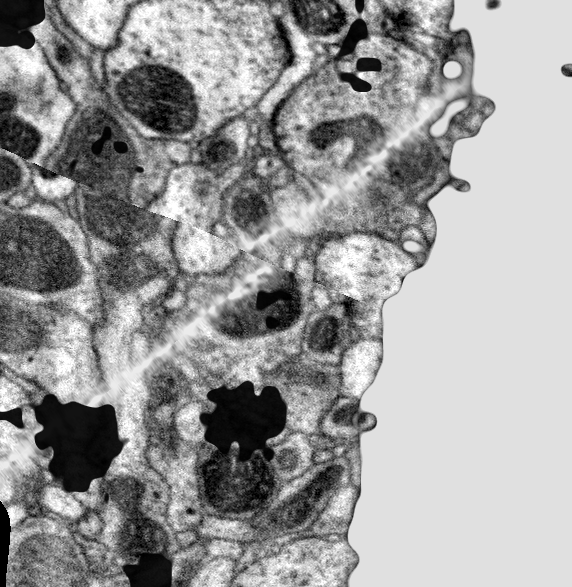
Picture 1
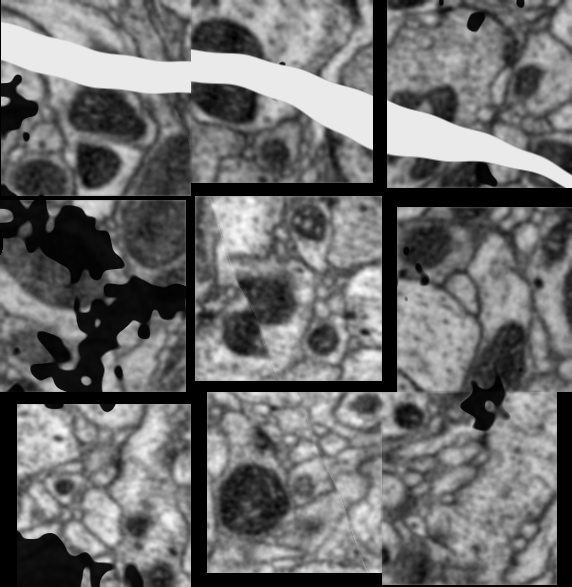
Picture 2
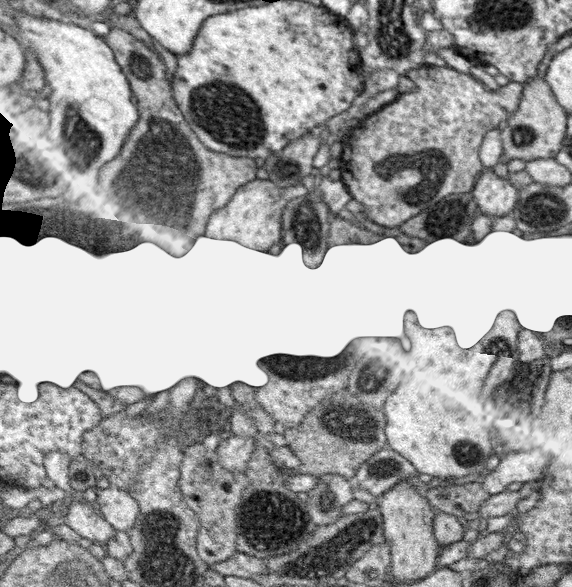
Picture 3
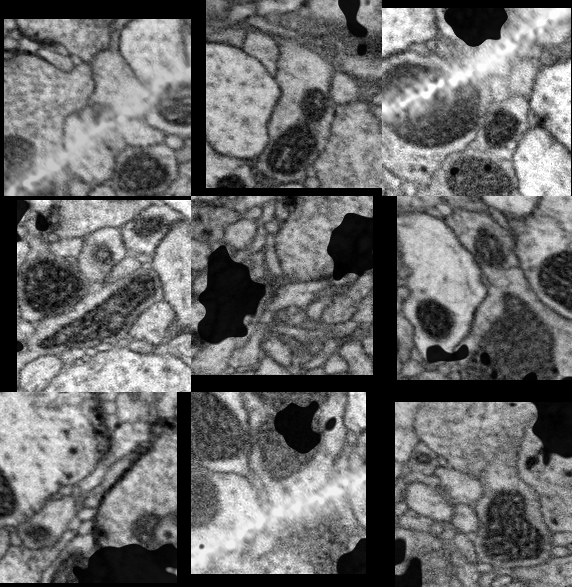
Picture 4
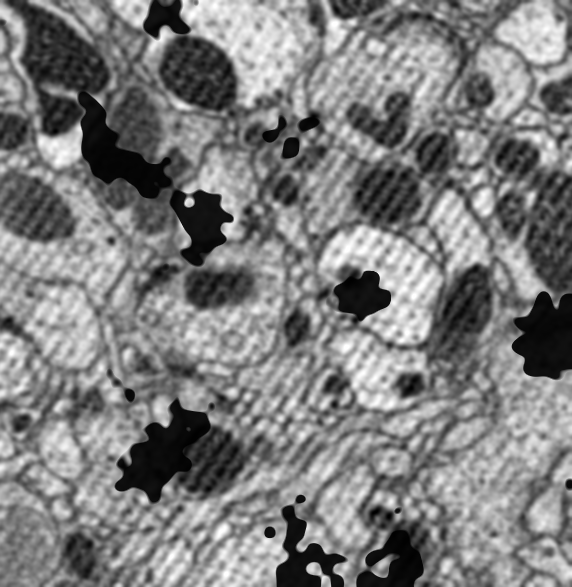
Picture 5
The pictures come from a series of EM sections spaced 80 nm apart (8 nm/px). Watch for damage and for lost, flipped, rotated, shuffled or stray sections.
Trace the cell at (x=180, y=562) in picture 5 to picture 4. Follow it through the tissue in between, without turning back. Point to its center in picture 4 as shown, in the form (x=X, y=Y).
(x=39, y=373)

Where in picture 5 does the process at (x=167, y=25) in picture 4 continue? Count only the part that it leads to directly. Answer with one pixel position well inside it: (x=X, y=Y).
(x=539, y=28)

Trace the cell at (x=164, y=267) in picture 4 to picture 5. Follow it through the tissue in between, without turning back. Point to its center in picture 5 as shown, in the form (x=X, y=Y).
(x=341, y=505)

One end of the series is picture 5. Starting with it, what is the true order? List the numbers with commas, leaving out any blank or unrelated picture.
5, 2, 1, 3, 4

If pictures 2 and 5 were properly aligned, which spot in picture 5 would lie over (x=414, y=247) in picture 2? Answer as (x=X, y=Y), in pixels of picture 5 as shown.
(x=379, y=193)

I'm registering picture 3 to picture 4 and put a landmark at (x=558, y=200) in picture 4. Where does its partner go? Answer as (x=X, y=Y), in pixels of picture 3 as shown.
(x=217, y=29)

